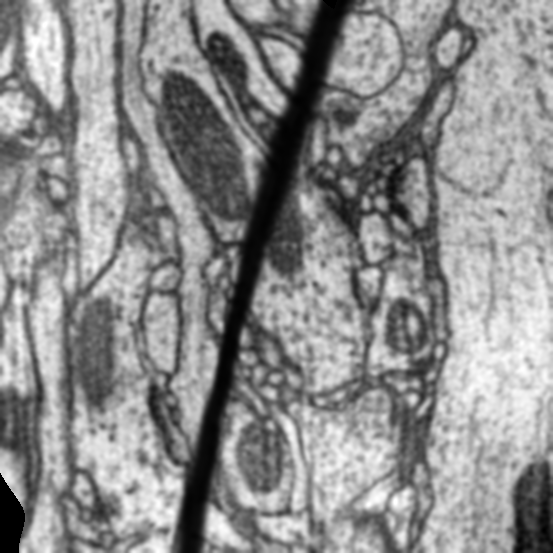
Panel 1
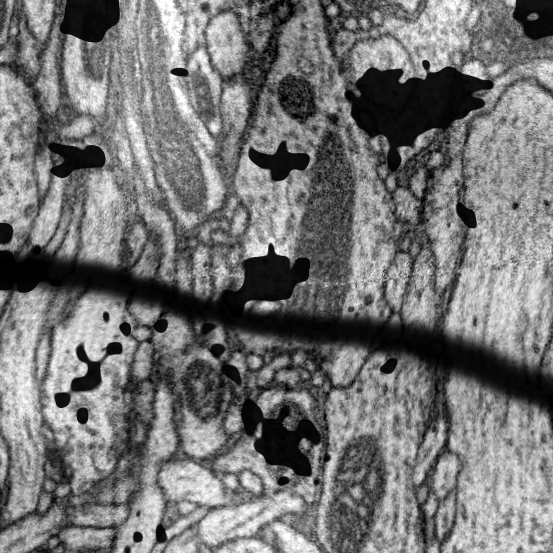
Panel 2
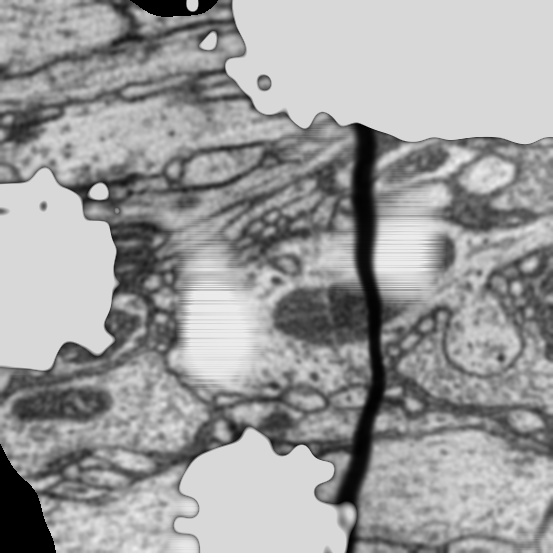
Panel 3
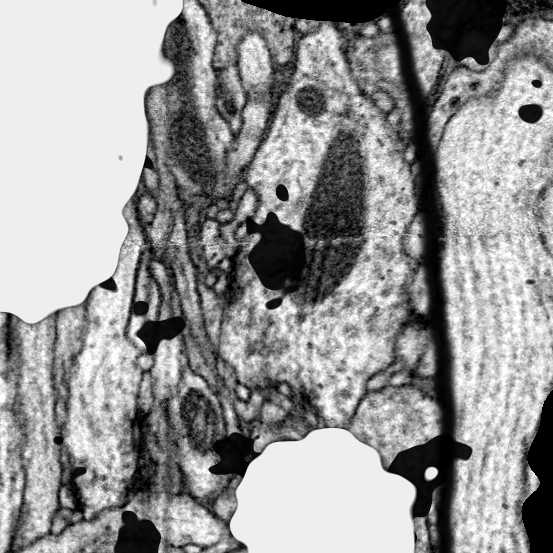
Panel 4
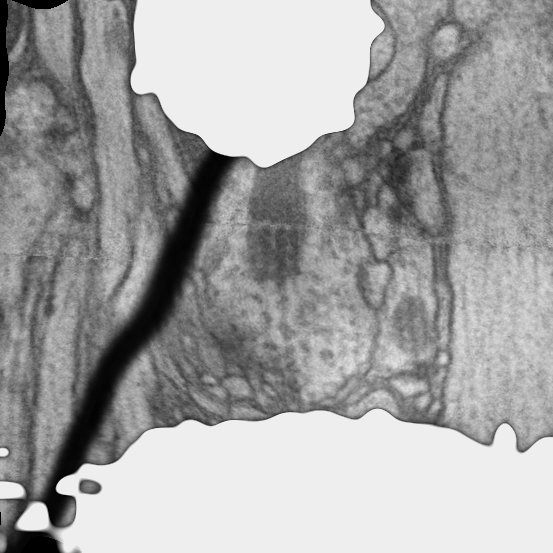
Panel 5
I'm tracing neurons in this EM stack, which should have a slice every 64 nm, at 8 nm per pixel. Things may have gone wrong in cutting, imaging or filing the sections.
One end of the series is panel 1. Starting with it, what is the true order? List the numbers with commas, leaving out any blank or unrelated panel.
1, 5, 3, 2, 4

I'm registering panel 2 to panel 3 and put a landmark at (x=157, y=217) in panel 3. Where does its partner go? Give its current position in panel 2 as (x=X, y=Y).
(x=183, y=357)

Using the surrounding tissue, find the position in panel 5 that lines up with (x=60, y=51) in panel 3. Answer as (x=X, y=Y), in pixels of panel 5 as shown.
(x=18, y=442)

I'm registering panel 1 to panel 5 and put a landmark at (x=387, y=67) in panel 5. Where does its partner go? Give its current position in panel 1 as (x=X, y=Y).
(x=395, y=81)

